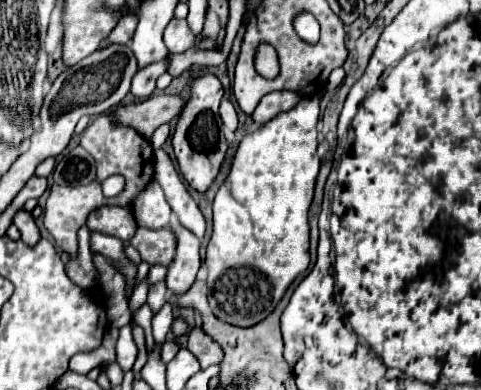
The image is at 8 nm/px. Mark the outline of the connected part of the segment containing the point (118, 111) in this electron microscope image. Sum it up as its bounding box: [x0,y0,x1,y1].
[111,96,183,138]

